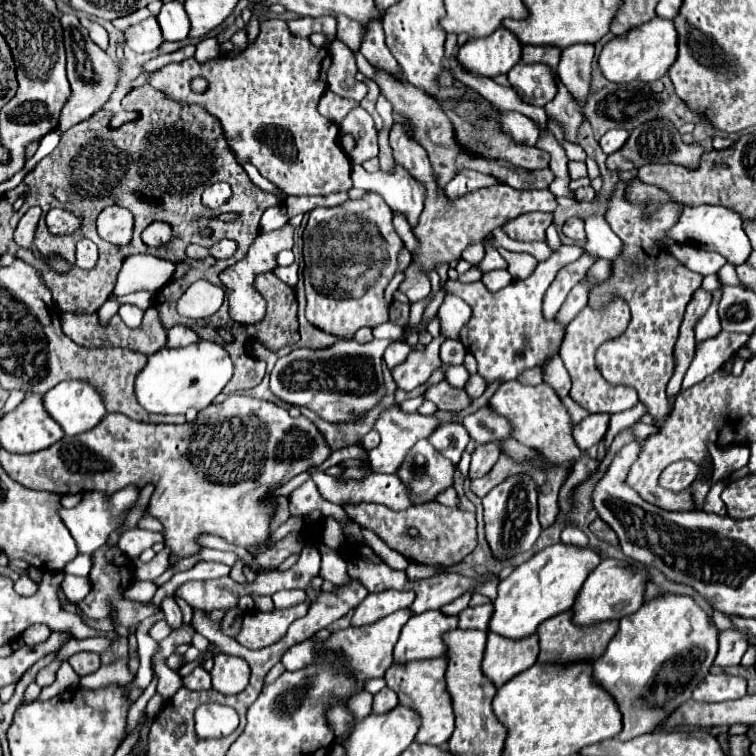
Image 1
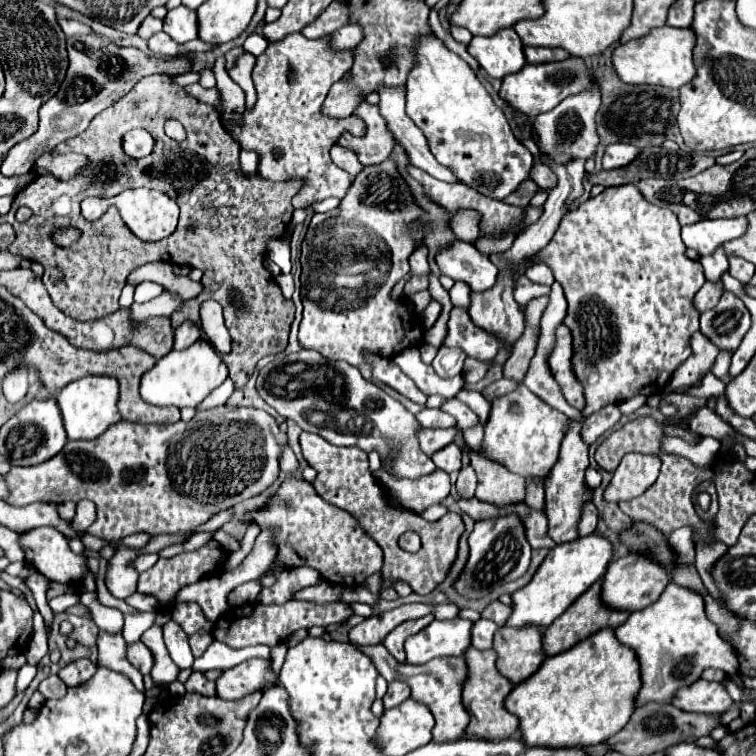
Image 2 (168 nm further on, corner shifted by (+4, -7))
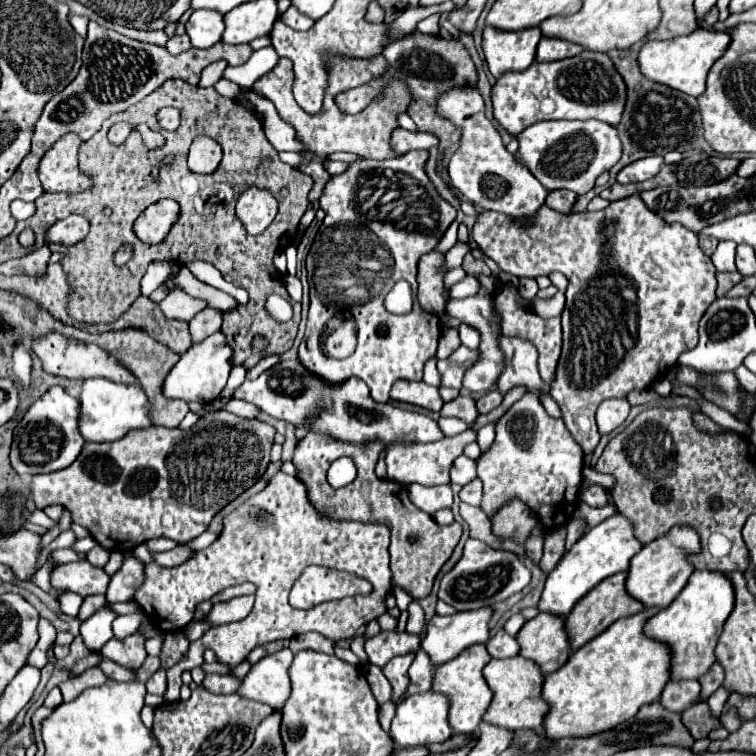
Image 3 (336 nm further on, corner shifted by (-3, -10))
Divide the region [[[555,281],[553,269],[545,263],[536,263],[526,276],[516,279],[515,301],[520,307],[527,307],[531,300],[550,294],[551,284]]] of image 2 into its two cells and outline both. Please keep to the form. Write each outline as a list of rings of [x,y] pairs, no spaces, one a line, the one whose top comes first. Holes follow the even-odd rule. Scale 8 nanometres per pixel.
[[[536,263],[534,267],[530,268],[530,271],[527,271],[526,278],[529,278],[532,282],[550,287],[556,281],[553,269],[545,263]]]
[[[521,276],[516,279],[516,285],[514,285],[514,298],[520,307],[527,307],[531,300],[550,294],[550,290],[550,286],[532,282],[526,276]]]

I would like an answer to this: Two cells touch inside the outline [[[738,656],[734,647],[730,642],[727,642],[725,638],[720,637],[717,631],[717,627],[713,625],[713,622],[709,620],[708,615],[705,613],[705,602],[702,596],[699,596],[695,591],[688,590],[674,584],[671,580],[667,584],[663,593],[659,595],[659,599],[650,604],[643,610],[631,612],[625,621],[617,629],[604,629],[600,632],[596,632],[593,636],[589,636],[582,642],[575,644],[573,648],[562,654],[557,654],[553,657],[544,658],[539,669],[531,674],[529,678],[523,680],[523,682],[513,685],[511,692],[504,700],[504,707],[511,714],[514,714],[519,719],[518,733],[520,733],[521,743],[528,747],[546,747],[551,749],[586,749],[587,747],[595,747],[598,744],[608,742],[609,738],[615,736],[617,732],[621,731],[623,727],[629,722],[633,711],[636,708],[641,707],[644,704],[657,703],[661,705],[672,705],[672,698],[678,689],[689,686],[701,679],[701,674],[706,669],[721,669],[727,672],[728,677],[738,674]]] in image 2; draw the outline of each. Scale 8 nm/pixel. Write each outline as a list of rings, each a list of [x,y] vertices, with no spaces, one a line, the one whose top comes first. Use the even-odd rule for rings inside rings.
[[[672,580],[659,595],[657,601],[643,610],[631,612],[627,621],[614,629],[614,633],[618,642],[631,648],[639,661],[641,689],[638,690],[634,700],[635,709],[649,703],[672,705],[672,698],[678,689],[697,682],[706,669],[721,669],[727,672],[729,678],[738,674],[739,663],[736,651],[730,642],[720,637],[717,627],[709,620],[705,613],[705,602],[702,596],[695,591],[674,584]]]
[[[604,629],[589,636],[562,654],[544,658],[539,669],[523,682],[513,685],[504,707],[519,719],[521,743],[528,747],[551,749],[586,749],[608,742],[629,722],[634,700],[641,689],[639,661],[631,648],[618,642],[614,629]]]

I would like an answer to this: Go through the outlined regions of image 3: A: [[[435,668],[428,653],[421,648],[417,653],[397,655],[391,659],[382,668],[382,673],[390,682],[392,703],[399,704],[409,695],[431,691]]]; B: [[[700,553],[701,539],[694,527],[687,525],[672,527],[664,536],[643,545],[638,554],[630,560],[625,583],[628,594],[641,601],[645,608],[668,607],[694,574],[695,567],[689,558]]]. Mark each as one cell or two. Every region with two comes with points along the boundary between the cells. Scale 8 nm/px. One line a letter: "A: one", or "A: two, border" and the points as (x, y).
A: two, border (415, 653), (407, 670), (407, 695)
B: one

